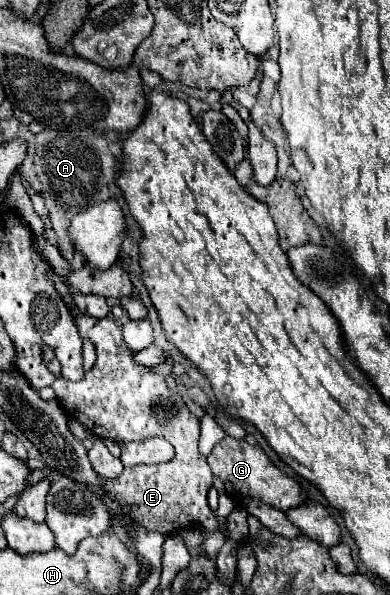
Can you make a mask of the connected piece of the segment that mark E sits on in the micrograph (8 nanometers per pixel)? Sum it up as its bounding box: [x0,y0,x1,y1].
[50,271,218,535]

